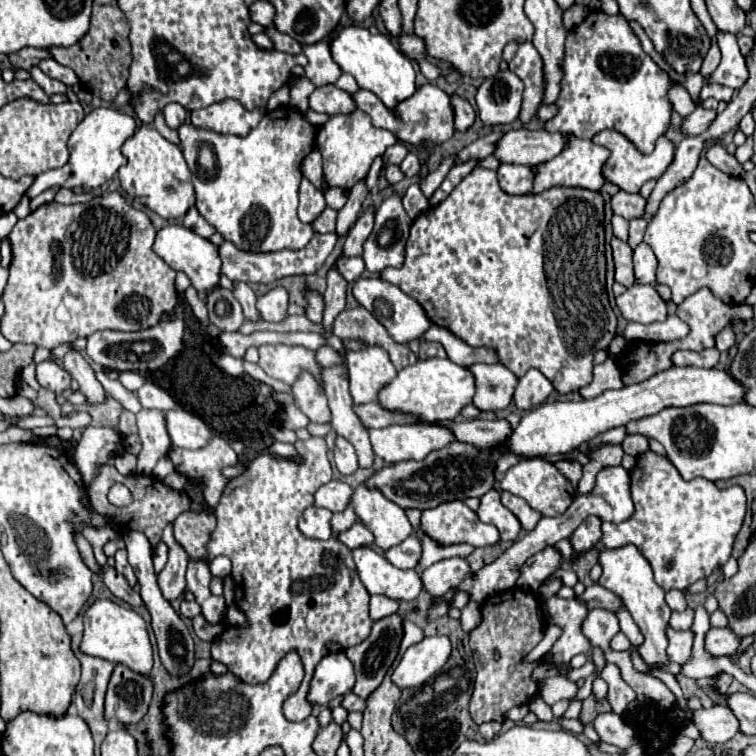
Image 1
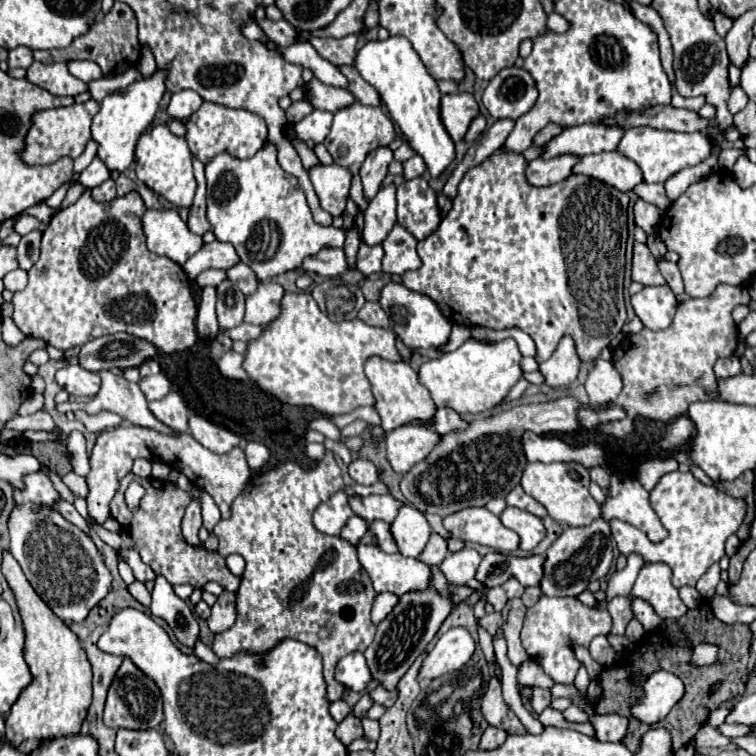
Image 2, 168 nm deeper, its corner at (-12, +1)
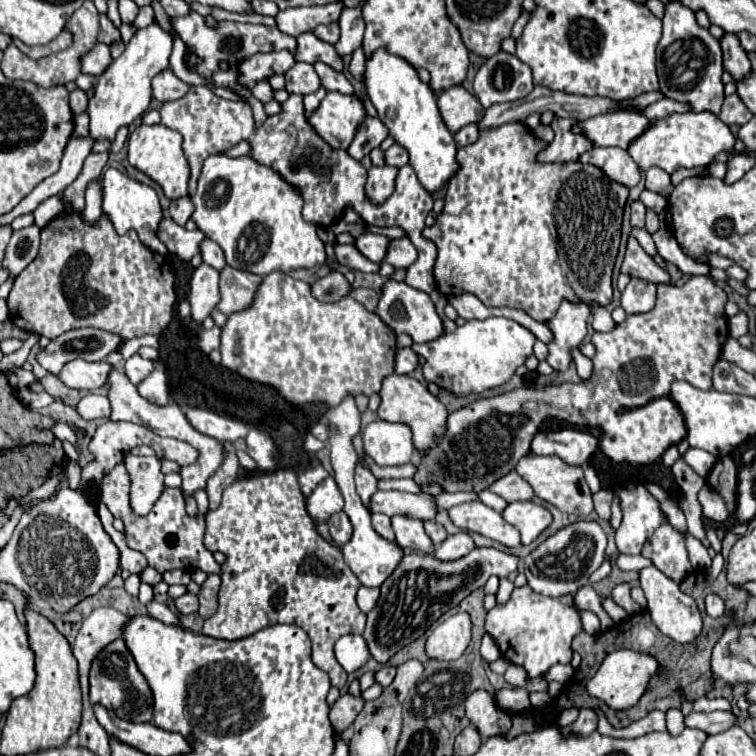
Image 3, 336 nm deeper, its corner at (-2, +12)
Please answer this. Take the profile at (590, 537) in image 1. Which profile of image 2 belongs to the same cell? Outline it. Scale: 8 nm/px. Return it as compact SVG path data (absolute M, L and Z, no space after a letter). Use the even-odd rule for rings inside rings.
M596 519L586 527L568 527L546 551L544 561L544 575L540 581L540 589L548 597L568 597L580 595L588 589L592 581L606 577L612 567L614 553L612 553L612 535L610 525L606 519Z

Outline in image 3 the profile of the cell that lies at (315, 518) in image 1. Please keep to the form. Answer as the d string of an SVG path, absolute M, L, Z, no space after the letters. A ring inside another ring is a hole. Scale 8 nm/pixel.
M332 476L322 480L306 500L306 510L310 518L314 518L316 522L328 522L328 518L340 512L342 508L344 508L344 500Z

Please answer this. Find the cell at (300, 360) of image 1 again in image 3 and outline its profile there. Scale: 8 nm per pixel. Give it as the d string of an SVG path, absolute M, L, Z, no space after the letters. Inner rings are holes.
M270 272L264 276L252 306L228 316L222 328L220 352L222 366L252 382L276 388L280 396L292 404L322 402L334 408L342 404L346 392L350 392L350 396L372 396L380 390L382 378L394 372L396 336L374 312L368 312L354 298L346 296L340 302L324 304L312 298L308 282L294 280L284 272Z

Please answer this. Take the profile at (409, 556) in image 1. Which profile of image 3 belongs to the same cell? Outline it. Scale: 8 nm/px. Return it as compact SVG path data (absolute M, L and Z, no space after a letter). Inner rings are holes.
M426 520L426 522L424 522L424 530L426 530L426 534L430 536L430 540L432 540L432 544L434 544L434 546L442 544L442 540L448 536L448 534L446 534L446 530L444 530L440 524L432 522L432 520Z

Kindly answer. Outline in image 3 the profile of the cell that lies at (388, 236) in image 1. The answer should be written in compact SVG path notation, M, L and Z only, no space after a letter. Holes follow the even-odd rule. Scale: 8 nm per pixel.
M402 236L402 238L396 238L396 240L390 240L390 248L386 252L386 262L392 264L394 268L408 268L414 260L416 260L418 252L414 248L414 244Z

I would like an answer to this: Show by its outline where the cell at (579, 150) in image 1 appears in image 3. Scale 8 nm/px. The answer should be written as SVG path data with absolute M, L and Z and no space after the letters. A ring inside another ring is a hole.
M594 146L594 148L590 148L590 152L584 152L580 156L580 162L600 168L610 180L620 182L628 188L632 188L640 182L638 164L622 148L598 148L598 146Z

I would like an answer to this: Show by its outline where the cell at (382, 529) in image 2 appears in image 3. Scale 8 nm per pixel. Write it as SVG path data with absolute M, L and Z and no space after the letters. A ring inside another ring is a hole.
M372 514L372 528L386 540L394 540L394 532L390 526L390 516L386 514Z

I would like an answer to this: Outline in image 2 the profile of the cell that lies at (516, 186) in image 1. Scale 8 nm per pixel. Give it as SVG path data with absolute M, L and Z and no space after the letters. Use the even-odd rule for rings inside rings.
M558 155L552 159L536 159L528 163L526 169L526 177L528 183L542 187L542 185L552 185L552 183L560 183L564 179L568 179L572 175L572 167L580 161L580 157L576 155Z

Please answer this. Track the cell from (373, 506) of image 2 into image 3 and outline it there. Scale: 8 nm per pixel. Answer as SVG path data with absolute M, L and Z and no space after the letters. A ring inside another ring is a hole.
M378 490L370 498L370 512L382 512L386 516L408 514L418 520L432 520L436 506L430 494L408 494L400 490Z

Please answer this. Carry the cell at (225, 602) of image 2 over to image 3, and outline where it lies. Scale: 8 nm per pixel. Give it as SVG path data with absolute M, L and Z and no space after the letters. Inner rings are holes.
M218 574L208 576L208 580L202 584L202 588L198 592L198 598L200 598L198 614L202 618L214 616L214 612L218 610L218 590L220 590L220 576Z

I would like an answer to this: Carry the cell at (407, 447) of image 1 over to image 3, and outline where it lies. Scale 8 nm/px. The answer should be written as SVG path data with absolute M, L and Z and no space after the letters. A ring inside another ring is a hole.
M376 420L366 426L362 440L364 450L378 466L398 466L412 460L414 444L410 444L410 428L406 428L406 424Z

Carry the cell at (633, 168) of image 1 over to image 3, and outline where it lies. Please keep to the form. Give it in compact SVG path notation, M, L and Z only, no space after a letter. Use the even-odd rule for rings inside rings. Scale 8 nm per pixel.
M686 112L652 120L650 128L642 132L642 136L634 140L634 144L630 144L628 154L638 162L642 170L658 166L672 174L676 168L708 166L722 150L734 150L734 134L730 132L730 128L710 112Z

